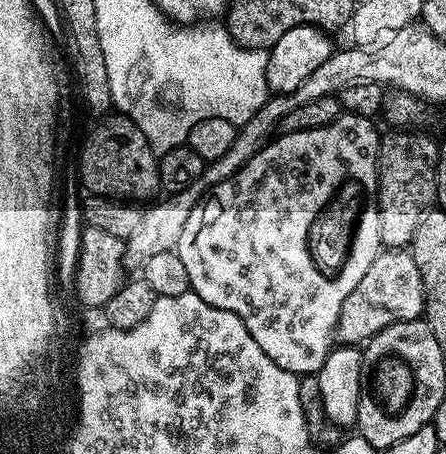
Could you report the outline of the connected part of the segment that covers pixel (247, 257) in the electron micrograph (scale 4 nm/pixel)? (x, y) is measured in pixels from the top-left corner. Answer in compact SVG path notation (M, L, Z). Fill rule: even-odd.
M346 113L341 117L337 117L328 127L320 127L312 131L282 133L275 136L273 140L263 145L261 151L256 155L252 155L252 159L248 159L248 163L244 163L244 167L240 167L240 171L236 171L236 175L224 179L219 185L210 186L198 205L192 207L192 215L188 215L188 223L184 227L184 232L180 235L180 243L176 252L180 255L184 268L188 271L192 292L200 295L200 299L204 299L204 303L208 303L212 307L220 307L220 311L232 311L232 315L239 317L244 323L244 327L248 327L252 339L256 339L256 343L260 343L260 351L264 351L264 355L268 355L268 359L272 359L272 363L284 367L284 371L289 373L299 375L317 374L318 368L324 363L324 359L330 354L331 348L335 344L336 330L338 328L338 320L340 319L340 307L344 307L344 299L348 299L348 295L352 295L353 289L356 288L356 283L360 283L360 279L364 279L364 274L367 273L368 267L372 267L372 263L378 258L379 252L383 248L383 243L380 239L380 215L378 214L378 146L380 144L380 133L374 130L374 124L375 122L371 118L357 117L351 113Z

